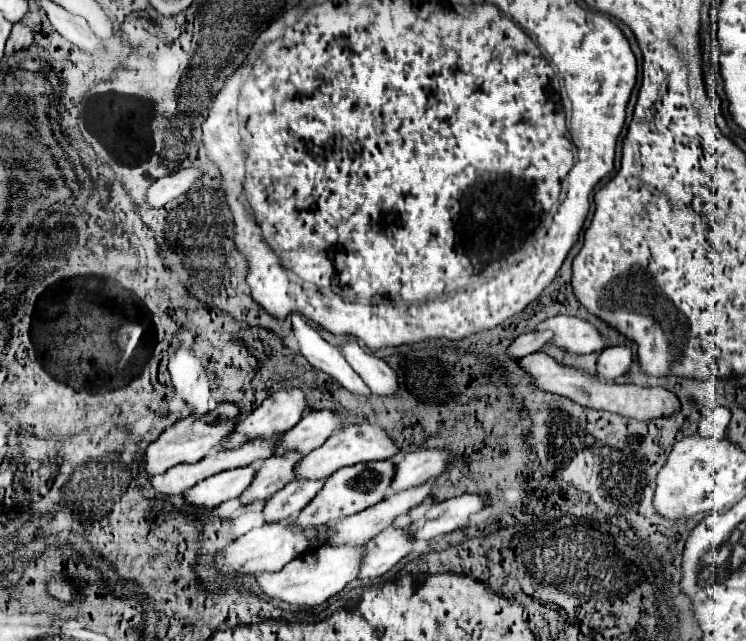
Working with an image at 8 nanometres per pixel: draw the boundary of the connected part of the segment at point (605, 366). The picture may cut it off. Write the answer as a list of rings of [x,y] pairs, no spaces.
[[[616,345],[616,347],[608,347],[600,353],[598,359],[598,369],[596,375],[602,381],[614,381],[616,377],[620,377],[622,373],[628,371],[628,367],[634,361],[634,351],[628,345]]]

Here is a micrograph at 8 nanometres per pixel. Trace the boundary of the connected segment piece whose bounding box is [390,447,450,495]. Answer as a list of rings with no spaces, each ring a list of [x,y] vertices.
[[[428,447],[406,453],[396,461],[396,475],[390,487],[390,495],[406,487],[422,485],[424,481],[440,475],[440,471],[446,469],[446,459],[450,459],[450,451],[434,451]]]

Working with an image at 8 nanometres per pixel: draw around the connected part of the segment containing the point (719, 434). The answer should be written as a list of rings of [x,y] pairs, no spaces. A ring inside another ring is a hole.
[[[716,405],[714,411],[702,419],[698,433],[704,437],[714,437],[714,439],[722,439],[726,435],[726,425],[730,421],[730,409],[724,405]]]

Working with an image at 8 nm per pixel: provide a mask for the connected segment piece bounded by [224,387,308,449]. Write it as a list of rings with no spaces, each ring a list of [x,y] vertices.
[[[284,387],[272,393],[254,413],[250,413],[234,431],[226,449],[238,447],[246,437],[272,437],[282,431],[290,431],[302,419],[302,413],[308,409],[306,389],[302,387]]]

